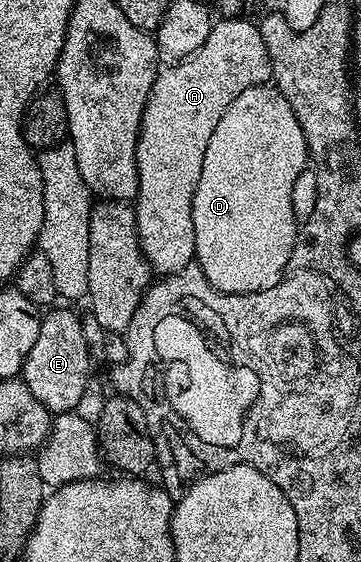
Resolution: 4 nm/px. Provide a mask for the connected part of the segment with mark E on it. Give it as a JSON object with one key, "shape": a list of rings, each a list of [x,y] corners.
{"shape":[[[53,307],[42,316],[39,335],[27,351],[19,377],[27,383],[31,395],[49,409],[50,414],[68,413],[78,408],[77,404],[85,397],[89,385],[89,344],[85,338],[82,318],[76,317],[69,309]]]}

